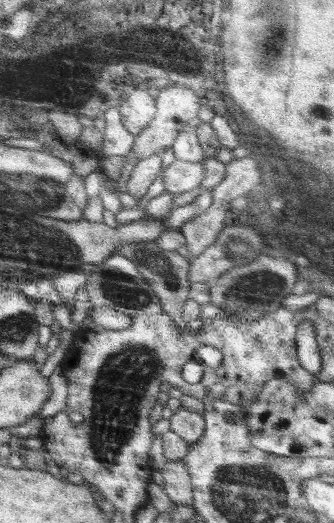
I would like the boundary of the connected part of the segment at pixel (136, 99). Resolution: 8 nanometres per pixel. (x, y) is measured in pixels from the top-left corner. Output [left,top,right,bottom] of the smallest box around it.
[119,90,157,136]

